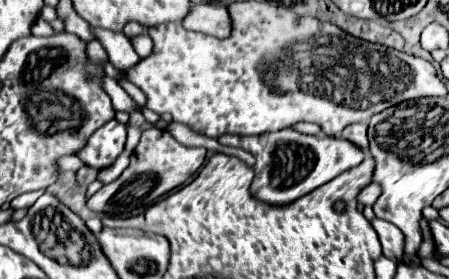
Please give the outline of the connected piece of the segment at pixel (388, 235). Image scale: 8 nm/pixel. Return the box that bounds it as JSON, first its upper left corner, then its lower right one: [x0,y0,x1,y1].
[372,217,404,263]

